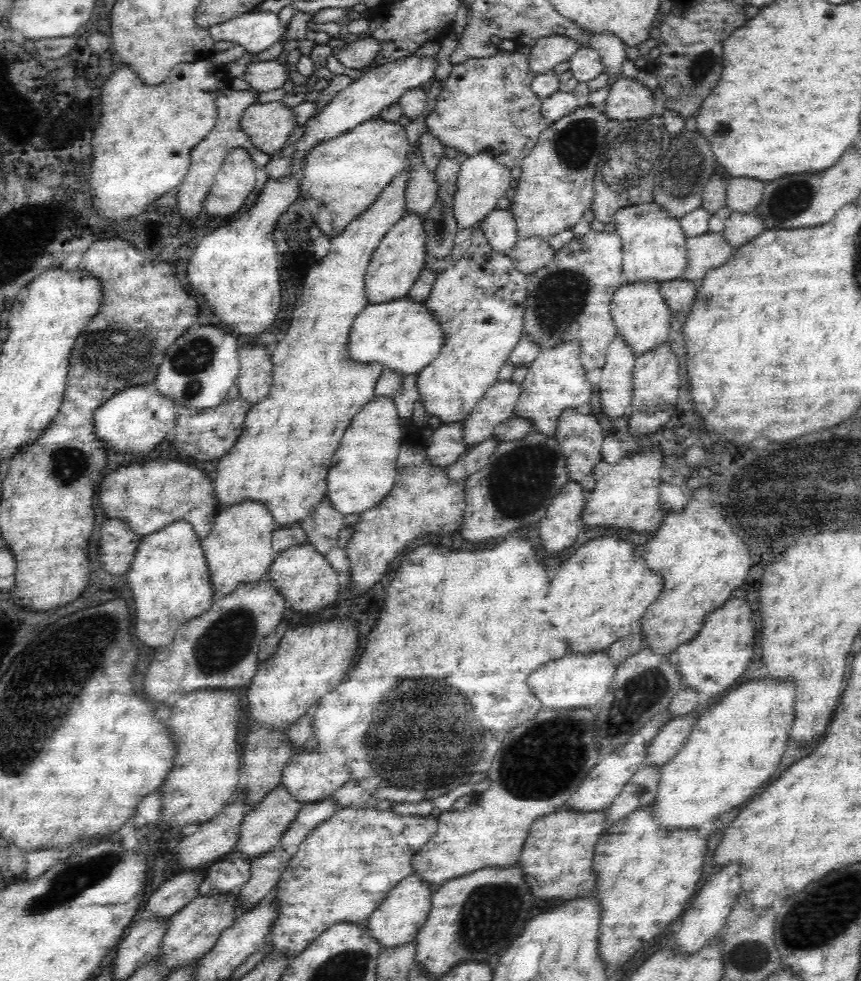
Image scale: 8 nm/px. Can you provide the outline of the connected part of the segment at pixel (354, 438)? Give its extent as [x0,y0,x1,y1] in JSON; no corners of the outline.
[328,396,402,516]

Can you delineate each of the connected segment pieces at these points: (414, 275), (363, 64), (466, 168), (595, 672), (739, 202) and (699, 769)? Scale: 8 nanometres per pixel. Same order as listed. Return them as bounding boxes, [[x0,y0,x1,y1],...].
[[365,212,426,304],[335,37,380,70],[453,152,515,229],[528,651,618,708],[725,174,766,213],[653,680,794,828]]

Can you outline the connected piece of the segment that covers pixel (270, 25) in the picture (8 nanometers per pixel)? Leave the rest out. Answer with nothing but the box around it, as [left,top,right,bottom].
[208,10,282,54]

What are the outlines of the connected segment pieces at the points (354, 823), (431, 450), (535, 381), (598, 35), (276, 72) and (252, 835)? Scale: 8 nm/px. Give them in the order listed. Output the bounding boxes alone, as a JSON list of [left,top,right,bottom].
[[271,803,438,957],[426,421,467,468],[515,340,593,436],[588,32,626,75],[243,59,287,93],[234,783,303,859]]

